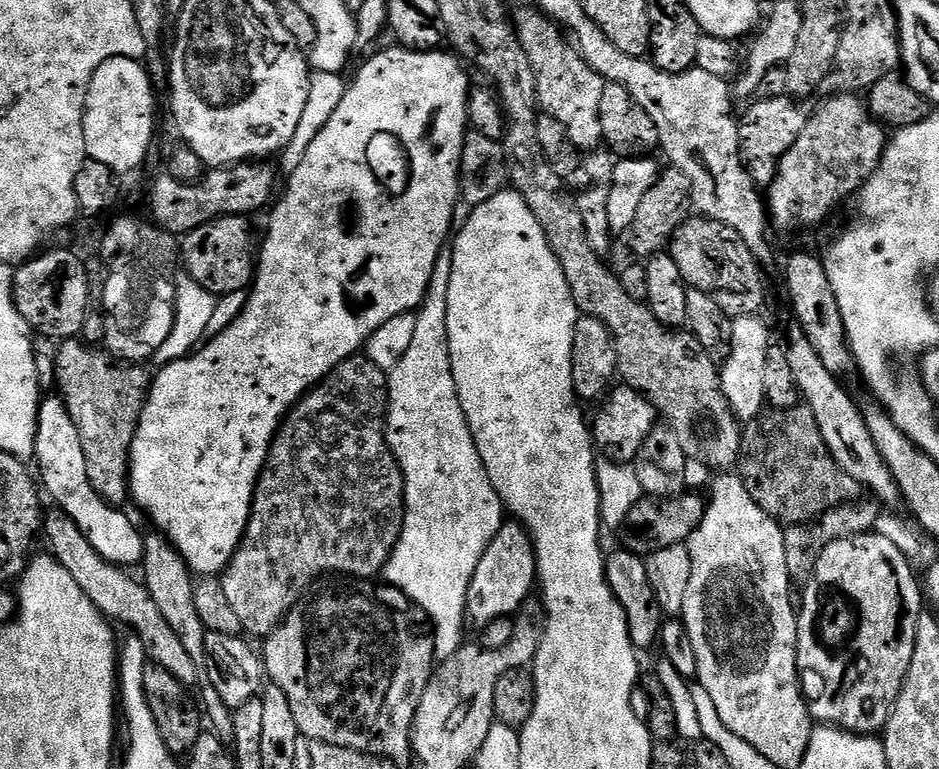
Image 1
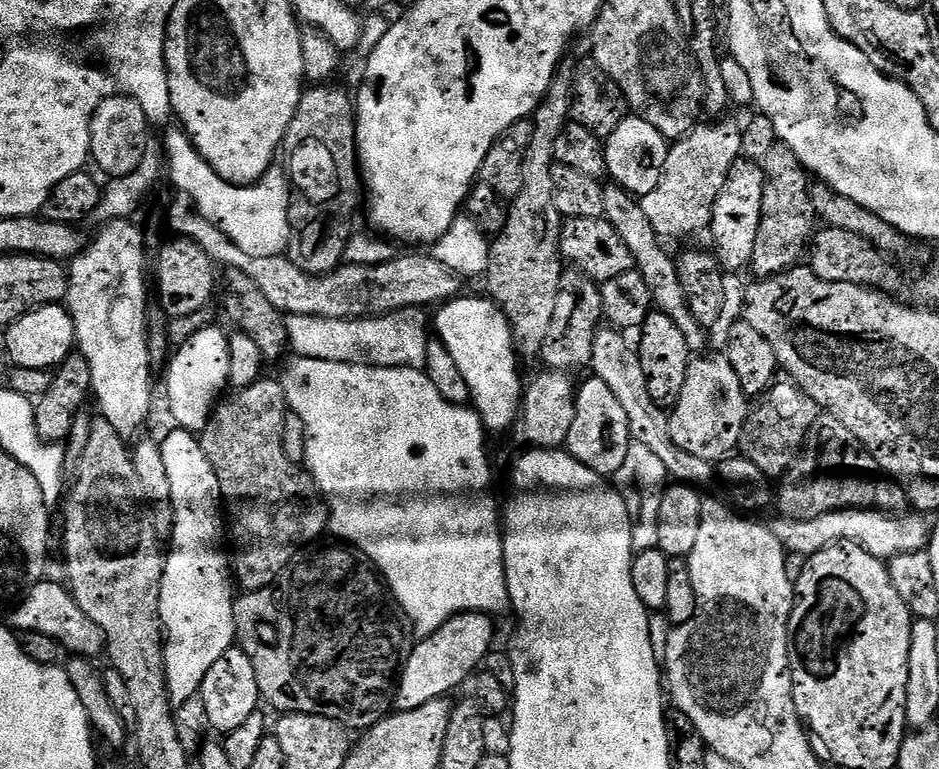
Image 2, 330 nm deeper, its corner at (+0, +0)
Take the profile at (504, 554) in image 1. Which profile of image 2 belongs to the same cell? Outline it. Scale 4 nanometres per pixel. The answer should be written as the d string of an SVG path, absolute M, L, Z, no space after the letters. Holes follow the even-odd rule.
M459 612L434 634L423 637L419 641L420 645L417 648L415 645L404 661L395 711L418 710L418 706L426 706L426 702L447 697L452 694L448 692L459 689L487 661L489 652L493 651L492 639L496 632L492 624L493 617L483 612Z

